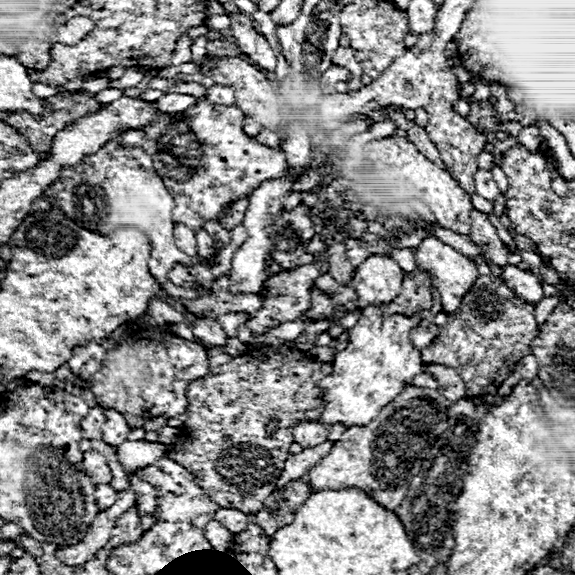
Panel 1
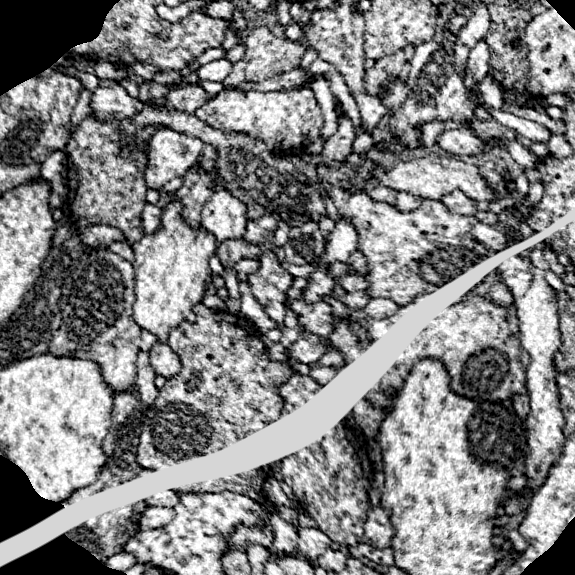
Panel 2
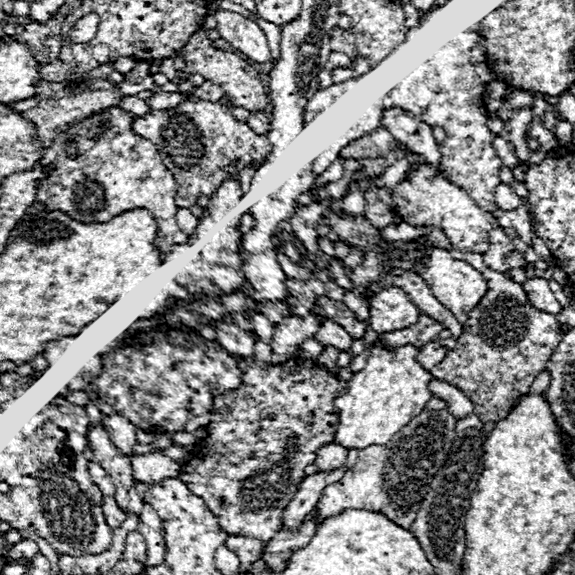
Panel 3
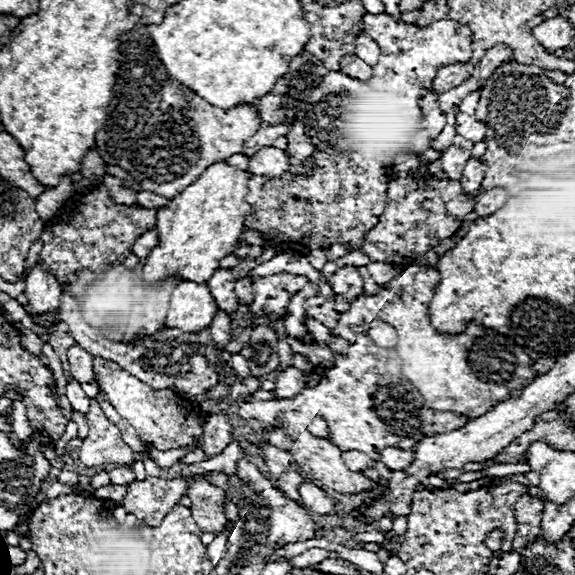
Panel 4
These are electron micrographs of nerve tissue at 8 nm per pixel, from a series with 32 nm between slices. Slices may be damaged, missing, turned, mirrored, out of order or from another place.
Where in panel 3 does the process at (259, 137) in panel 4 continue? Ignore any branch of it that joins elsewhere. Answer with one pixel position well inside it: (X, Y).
(310, 492)

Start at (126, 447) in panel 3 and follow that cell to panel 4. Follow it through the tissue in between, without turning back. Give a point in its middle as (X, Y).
(454, 159)

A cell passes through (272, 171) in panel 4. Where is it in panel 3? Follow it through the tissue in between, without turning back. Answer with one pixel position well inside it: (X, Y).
(330, 456)

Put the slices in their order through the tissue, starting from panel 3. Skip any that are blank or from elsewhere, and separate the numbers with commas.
3, 1, 2, 4

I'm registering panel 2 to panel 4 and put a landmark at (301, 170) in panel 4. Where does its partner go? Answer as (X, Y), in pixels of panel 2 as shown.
(192, 377)

